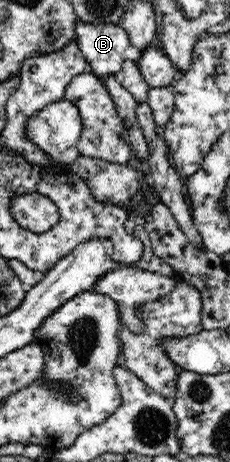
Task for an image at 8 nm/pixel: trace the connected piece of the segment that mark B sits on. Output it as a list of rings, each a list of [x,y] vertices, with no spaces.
[[[79,18],[75,21],[76,46],[91,65],[91,71],[104,80],[109,75],[117,76],[125,59],[125,50],[130,45],[126,30],[119,24],[91,24]]]

